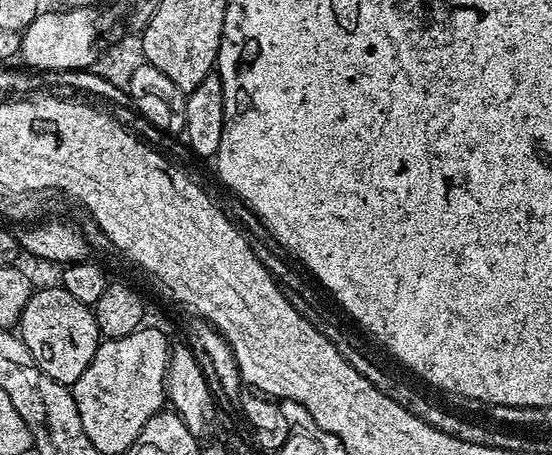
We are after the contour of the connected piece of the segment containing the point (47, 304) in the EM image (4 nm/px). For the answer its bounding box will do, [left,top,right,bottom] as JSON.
[19,286,102,386]

